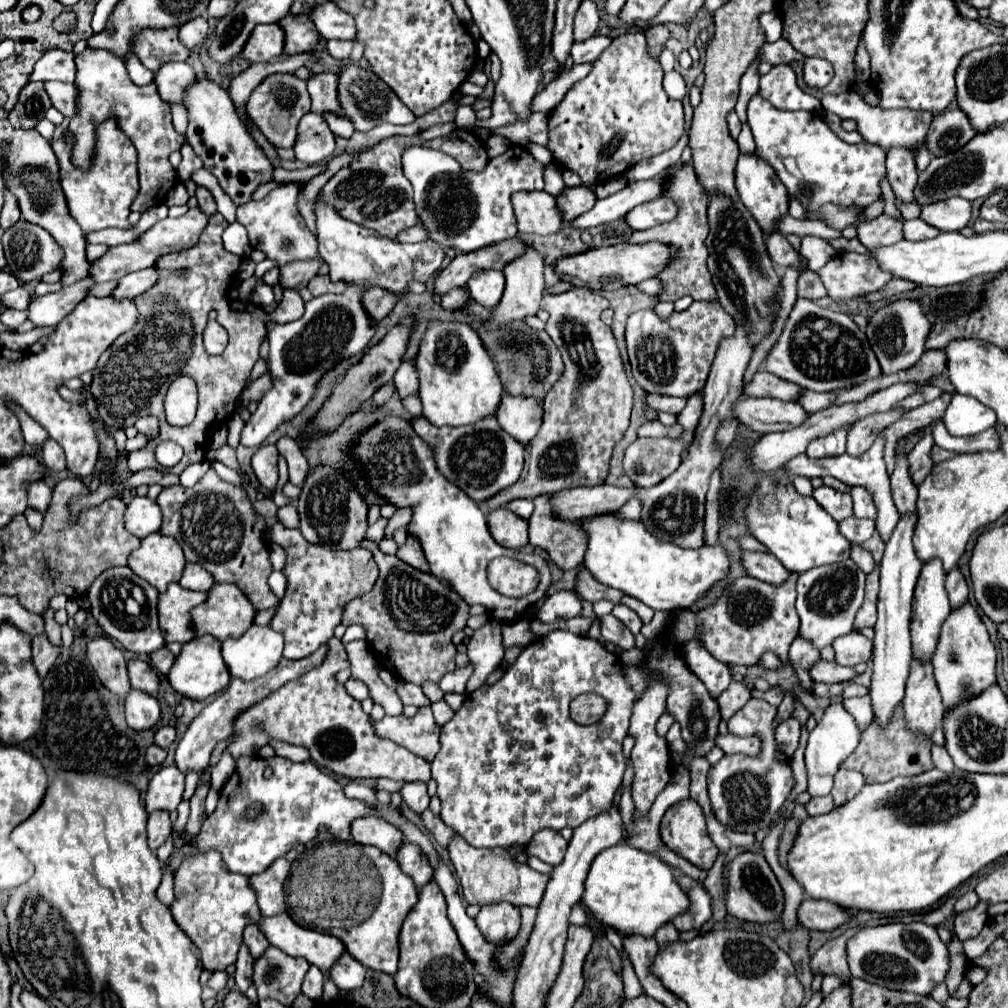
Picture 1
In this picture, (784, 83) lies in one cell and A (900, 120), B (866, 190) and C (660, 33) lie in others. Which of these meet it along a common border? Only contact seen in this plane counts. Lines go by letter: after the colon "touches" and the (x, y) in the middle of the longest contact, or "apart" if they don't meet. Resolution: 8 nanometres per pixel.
A: touches (822, 106)
B: touches (786, 109)
C: apart

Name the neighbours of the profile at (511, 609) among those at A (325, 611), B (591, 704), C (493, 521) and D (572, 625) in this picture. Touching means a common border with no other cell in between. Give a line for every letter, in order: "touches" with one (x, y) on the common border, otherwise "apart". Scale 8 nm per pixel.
A: apart
B: apart
C: touches (494, 538)
D: apart

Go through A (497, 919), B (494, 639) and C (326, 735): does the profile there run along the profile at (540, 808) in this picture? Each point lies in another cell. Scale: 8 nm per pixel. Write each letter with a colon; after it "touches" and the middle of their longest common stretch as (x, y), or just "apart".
A: apart
B: touches (476, 688)
C: touches (430, 770)

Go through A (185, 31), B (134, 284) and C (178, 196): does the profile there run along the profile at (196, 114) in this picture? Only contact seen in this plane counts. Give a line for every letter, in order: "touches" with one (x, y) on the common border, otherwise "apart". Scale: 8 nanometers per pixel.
A: apart
B: apart
C: apart

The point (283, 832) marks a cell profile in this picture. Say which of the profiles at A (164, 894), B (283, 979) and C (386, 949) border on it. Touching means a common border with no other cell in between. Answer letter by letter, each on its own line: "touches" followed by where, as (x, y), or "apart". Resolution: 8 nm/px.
A: touches (170, 867)
B: apart
C: touches (340, 839)

